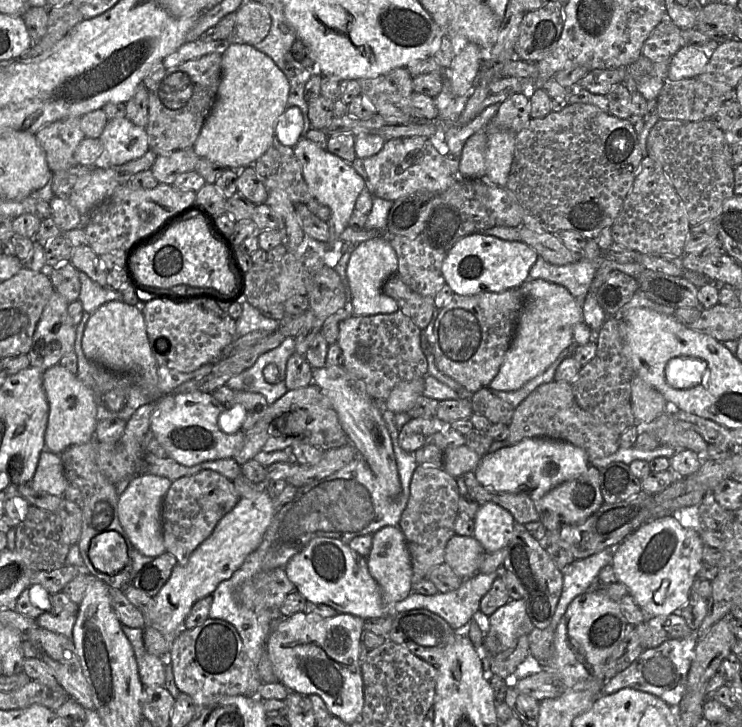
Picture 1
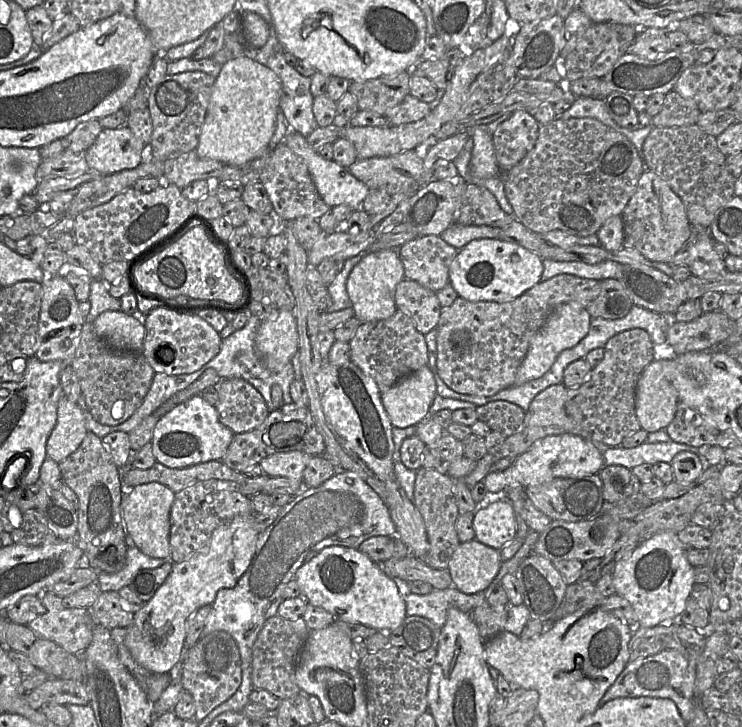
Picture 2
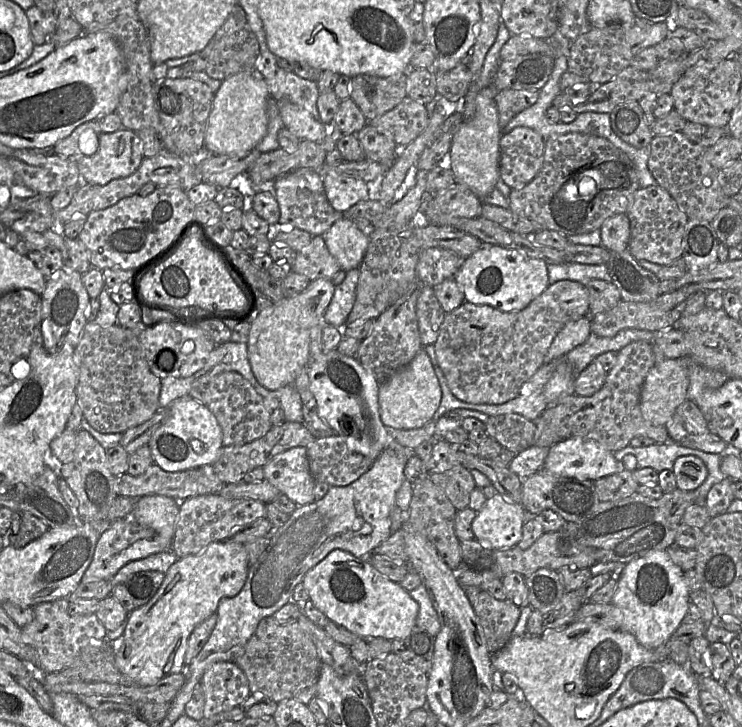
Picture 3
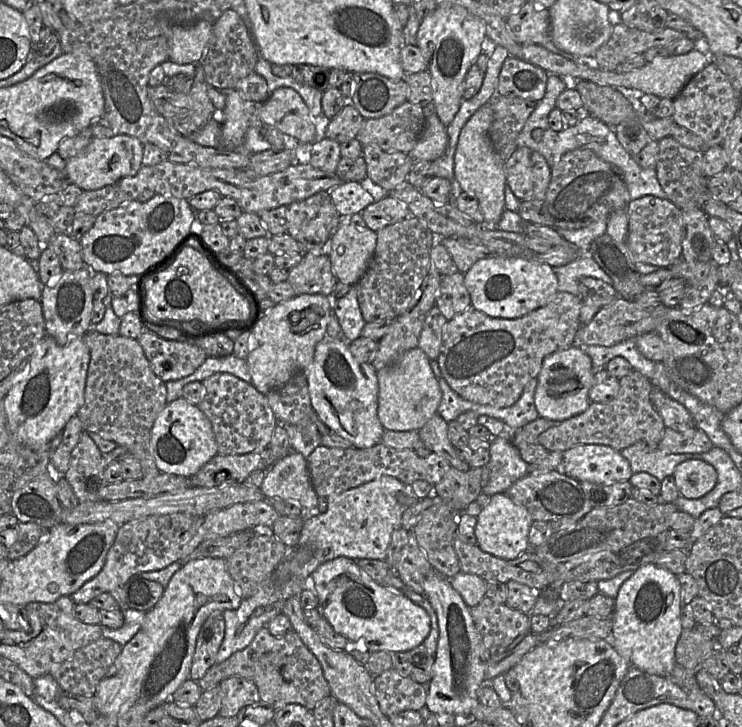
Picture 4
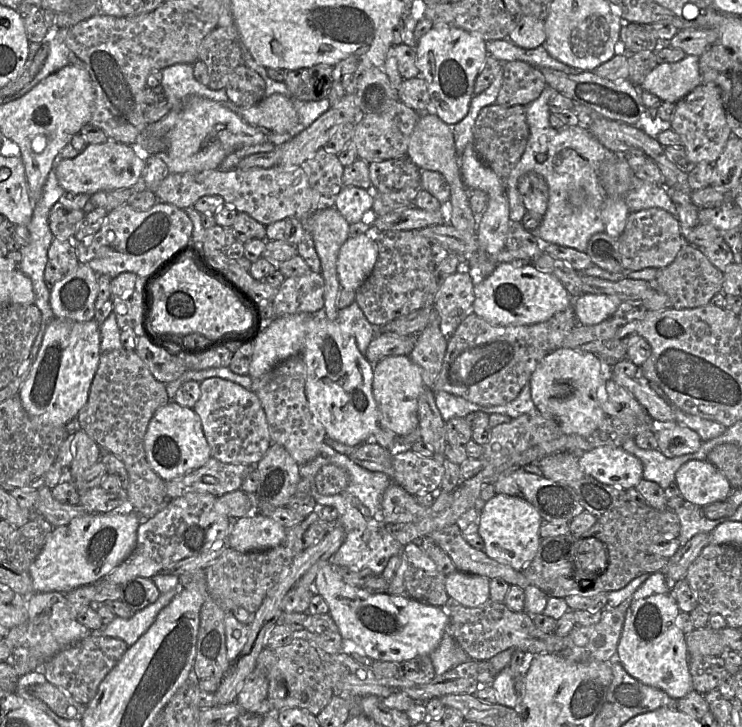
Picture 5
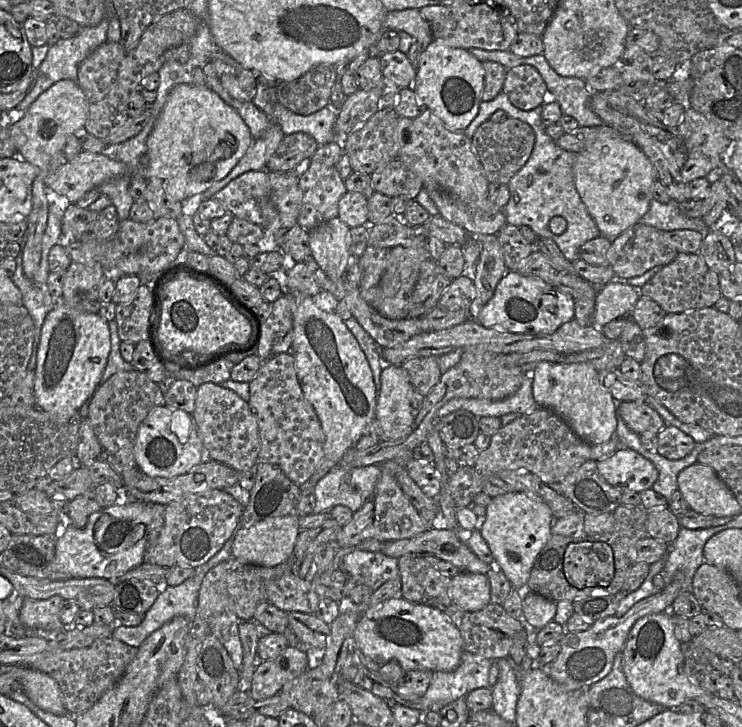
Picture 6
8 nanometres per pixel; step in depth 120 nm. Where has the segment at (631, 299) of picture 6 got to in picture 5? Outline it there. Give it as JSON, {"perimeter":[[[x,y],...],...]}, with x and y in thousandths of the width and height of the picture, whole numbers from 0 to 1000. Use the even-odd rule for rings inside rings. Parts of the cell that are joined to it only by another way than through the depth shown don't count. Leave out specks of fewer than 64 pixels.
{"perimeter":[[[784,404],[772,415],[778,442],[786,447],[802,447],[825,436],[840,414],[830,407]]]}

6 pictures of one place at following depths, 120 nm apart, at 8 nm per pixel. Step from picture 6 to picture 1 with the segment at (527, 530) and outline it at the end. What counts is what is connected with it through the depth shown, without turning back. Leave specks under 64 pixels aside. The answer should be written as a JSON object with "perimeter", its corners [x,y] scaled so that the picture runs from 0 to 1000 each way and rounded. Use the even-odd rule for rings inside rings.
{"perimeter":[[[668,692],[650,693],[637,715],[637,739],[655,759],[681,754],[691,739],[695,717],[685,702]]]}

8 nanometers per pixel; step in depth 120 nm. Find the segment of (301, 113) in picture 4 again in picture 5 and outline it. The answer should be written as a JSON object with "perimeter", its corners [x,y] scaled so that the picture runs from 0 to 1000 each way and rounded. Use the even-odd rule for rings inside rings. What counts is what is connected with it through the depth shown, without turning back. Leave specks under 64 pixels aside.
{"perimeter":[[[371,128],[350,140],[322,149],[319,155],[332,169],[356,182],[387,183],[400,177],[403,160],[391,133]]]}

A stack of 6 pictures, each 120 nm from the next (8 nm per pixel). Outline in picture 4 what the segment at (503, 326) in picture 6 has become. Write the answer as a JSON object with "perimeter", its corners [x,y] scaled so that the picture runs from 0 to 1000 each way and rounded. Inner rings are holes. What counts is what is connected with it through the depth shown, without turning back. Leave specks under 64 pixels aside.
{"perimeter":[[[667,352],[640,360],[625,377],[635,420],[666,437],[695,439],[736,421],[752,402],[747,369],[701,352]]]}

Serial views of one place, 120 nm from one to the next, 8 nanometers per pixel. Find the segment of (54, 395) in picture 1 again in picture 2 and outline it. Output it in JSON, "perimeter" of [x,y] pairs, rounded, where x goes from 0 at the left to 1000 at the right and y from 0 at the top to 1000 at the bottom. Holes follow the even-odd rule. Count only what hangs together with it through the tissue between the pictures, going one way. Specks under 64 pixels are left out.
{"perimeter":[[[85,543],[78,554],[75,585],[63,605],[63,627],[80,638],[105,618],[117,594],[111,563]]]}

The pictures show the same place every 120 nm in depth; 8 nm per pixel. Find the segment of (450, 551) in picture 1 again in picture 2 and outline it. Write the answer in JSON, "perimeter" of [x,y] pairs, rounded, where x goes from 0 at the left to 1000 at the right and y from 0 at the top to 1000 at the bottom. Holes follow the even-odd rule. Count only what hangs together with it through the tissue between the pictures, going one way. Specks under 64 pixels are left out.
{"perimeter":[[[642,741],[620,746],[604,777],[612,806],[624,816],[654,813],[673,787],[674,759]]]}

